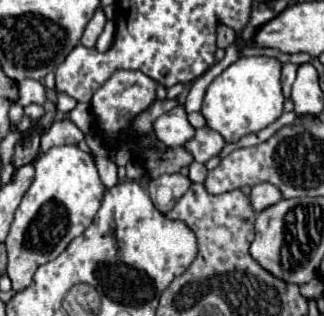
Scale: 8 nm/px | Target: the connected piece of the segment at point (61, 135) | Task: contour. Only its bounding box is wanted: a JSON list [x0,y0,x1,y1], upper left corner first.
[39,120,83,154]

